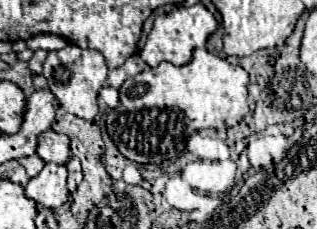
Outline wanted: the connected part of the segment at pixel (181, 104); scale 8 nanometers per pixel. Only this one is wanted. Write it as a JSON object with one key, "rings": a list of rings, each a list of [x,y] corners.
{"rings":[[[196,48],[194,58],[186,66],[174,66],[170,62],[160,62],[158,68],[148,68],[134,78],[128,78],[120,86],[120,104],[114,108],[108,118],[108,134],[118,146],[118,150],[138,164],[162,164],[166,160],[178,158],[184,148],[186,140],[192,132],[202,128],[230,128],[236,126],[248,114],[248,72],[238,66],[230,64],[224,58],[210,54],[206,48]]]}

